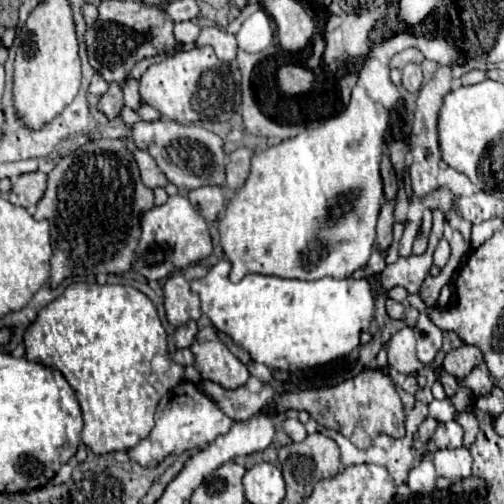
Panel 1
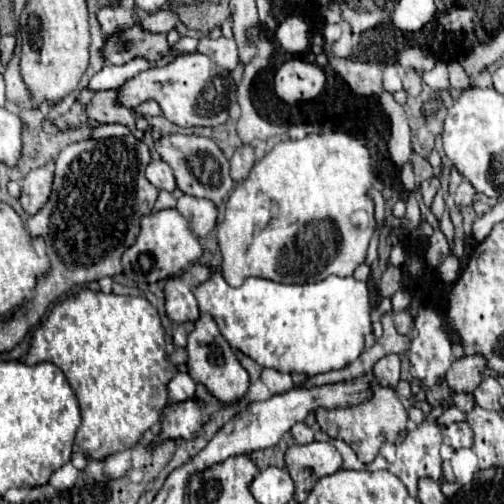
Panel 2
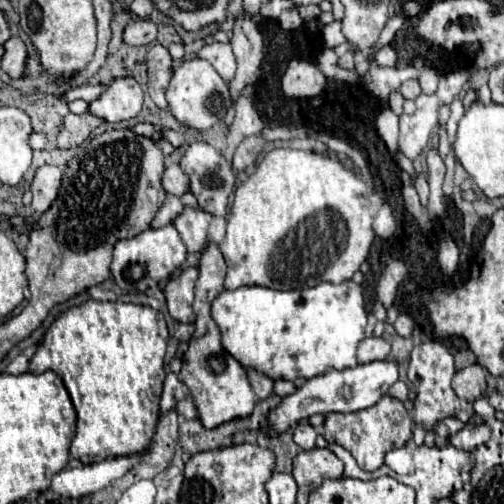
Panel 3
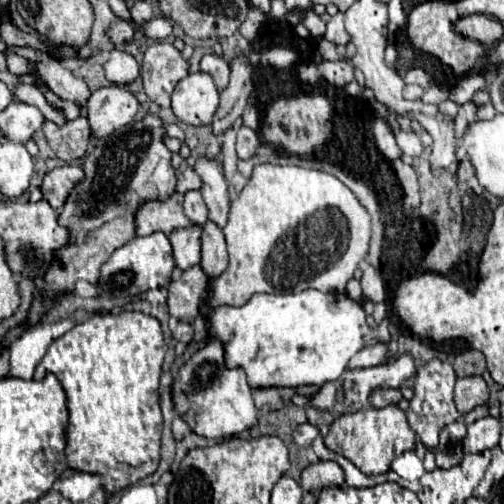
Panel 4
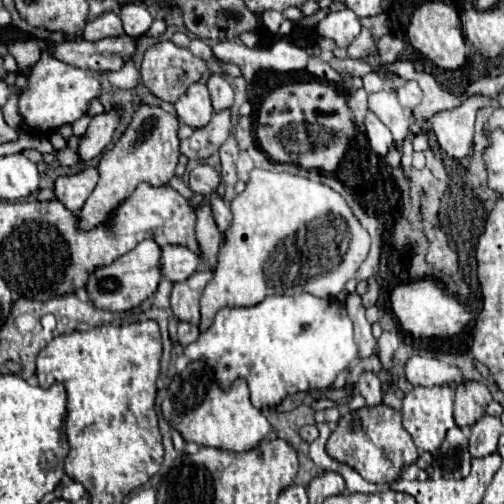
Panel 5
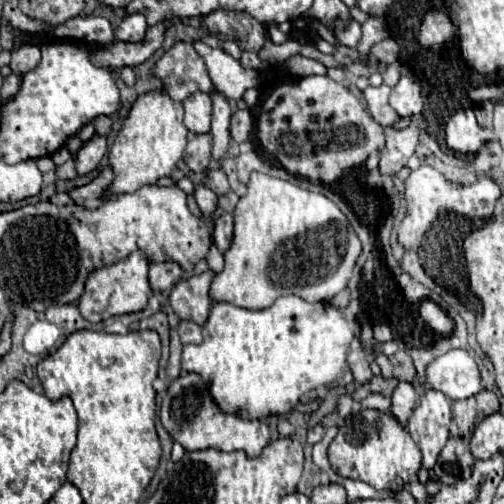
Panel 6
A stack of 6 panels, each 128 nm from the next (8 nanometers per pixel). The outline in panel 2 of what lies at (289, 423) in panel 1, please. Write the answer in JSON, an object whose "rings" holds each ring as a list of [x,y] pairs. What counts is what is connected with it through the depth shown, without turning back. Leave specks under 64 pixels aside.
{"rings":[[[304,422],[294,424],[290,432],[292,432],[292,436],[294,436],[296,444],[308,444],[308,442],[312,442],[312,440],[314,440],[314,432],[312,432]]]}

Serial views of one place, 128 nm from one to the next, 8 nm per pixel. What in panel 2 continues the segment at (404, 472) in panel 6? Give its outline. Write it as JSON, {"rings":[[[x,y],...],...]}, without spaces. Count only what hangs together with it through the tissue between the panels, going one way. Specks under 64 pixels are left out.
{"rings":[[[388,386],[376,388],[368,404],[356,404],[356,408],[316,408],[314,414],[320,428],[330,438],[342,438],[346,444],[350,444],[362,462],[372,462],[382,442],[400,444],[406,438],[406,422],[408,422],[406,408],[400,402],[398,394]]]}

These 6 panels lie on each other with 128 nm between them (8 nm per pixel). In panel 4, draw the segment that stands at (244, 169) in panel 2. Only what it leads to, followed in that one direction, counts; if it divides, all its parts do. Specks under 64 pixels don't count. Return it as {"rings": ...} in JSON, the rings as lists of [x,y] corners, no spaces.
{"rings":[[[242,126],[240,132],[238,132],[238,140],[236,140],[236,152],[238,152],[238,158],[240,160],[248,160],[256,154],[258,146],[262,144],[262,138],[258,132]]]}

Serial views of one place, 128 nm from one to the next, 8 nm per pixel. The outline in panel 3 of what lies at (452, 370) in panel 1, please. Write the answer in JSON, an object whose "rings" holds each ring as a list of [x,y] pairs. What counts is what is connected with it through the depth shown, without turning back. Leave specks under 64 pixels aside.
{"rings":[[[470,364],[454,374],[452,388],[458,394],[458,398],[466,398],[468,402],[474,402],[476,398],[486,394],[486,372],[480,364]]]}

